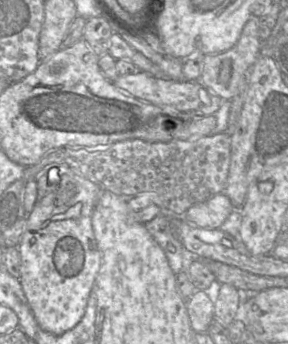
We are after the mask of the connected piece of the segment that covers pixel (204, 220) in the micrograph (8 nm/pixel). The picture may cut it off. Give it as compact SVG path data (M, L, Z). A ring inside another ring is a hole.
M219 193L191 206L183 215L183 219L198 228L220 229L234 210L230 199L224 193Z

